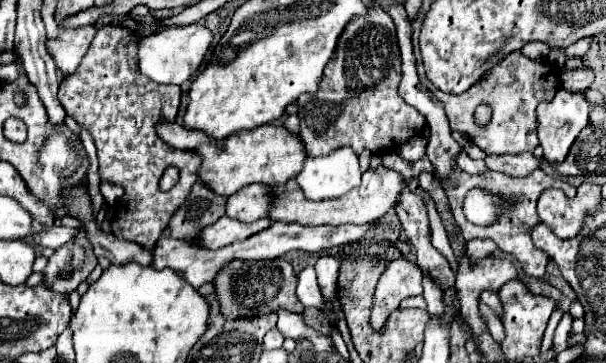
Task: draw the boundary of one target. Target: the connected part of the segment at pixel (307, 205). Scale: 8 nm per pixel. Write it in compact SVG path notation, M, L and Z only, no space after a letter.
M380 166L378 170L366 170L362 174L362 186L356 190L350 190L348 194L344 194L342 198L332 198L332 200L308 200L304 196L304 192L300 190L296 178L288 180L282 186L270 186L270 212L268 216L276 222L284 222L284 224L302 224L302 226L322 226L322 224L330 224L330 226L342 226L342 224L368 224L368 222L376 222L380 216L384 216L390 208L396 206L398 198L400 198L400 190L404 186L404 178L390 168Z

